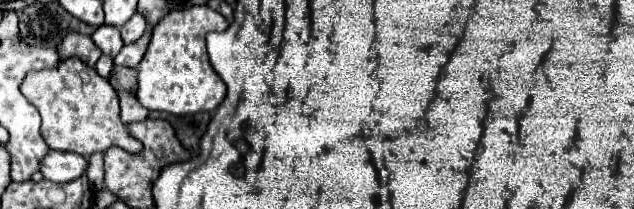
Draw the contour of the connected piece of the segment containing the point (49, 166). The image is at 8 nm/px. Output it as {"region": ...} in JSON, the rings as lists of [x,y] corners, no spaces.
{"region":[[[49,150],[47,156],[41,160],[41,174],[51,182],[65,184],[69,180],[79,178],[87,168],[87,158],[73,154],[73,152],[55,152]]]}

